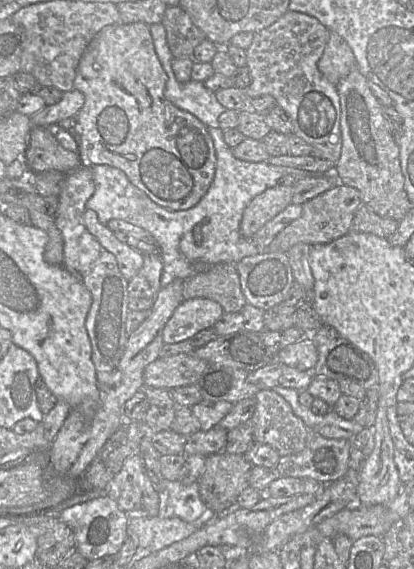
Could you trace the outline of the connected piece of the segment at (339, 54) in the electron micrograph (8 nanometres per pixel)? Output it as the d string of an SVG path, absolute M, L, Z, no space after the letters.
M330 33L329 41L318 62L318 69L331 83L338 85L352 70L356 69L354 53L337 33Z

